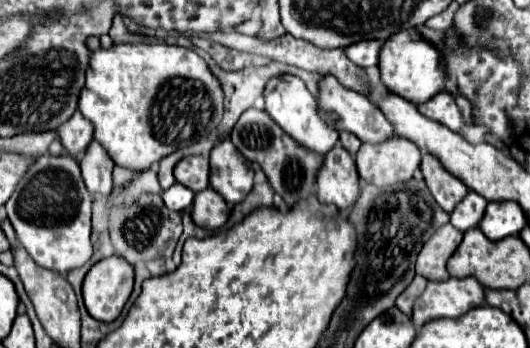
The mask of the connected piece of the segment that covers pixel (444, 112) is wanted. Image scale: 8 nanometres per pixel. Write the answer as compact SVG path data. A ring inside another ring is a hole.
M440 92L434 98L430 98L428 102L418 104L418 110L426 118L440 122L442 126L448 126L454 132L460 132L464 126L464 118L462 118L456 102L454 102L454 96L448 92Z

